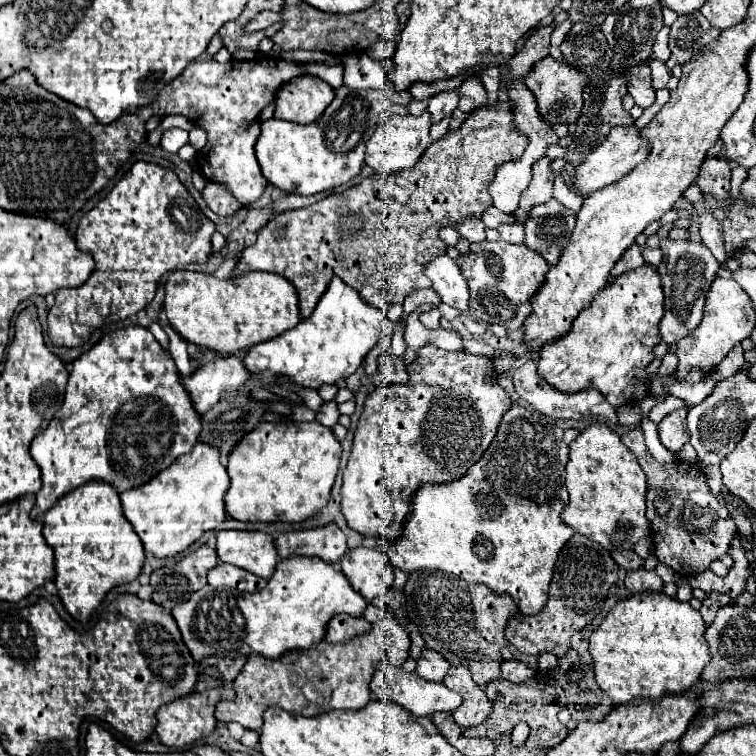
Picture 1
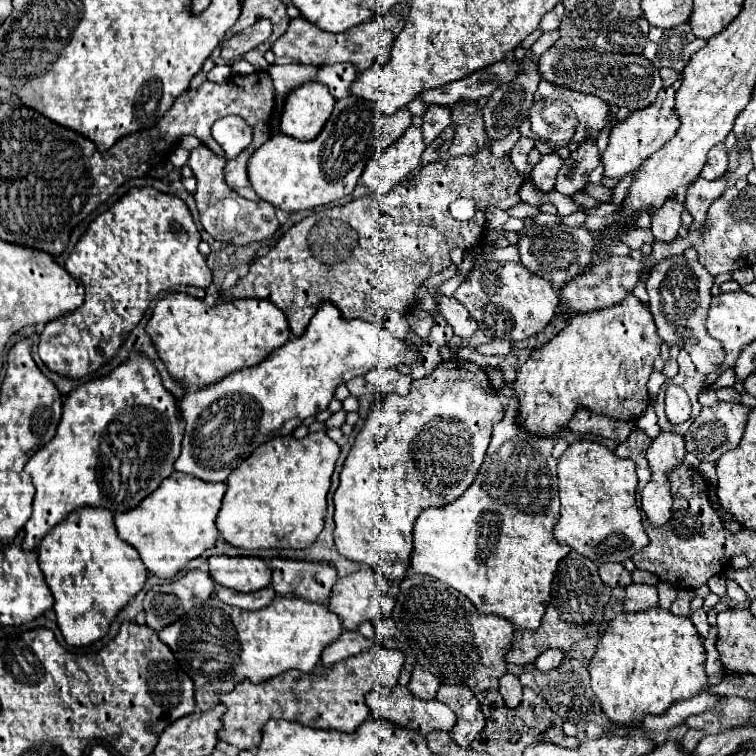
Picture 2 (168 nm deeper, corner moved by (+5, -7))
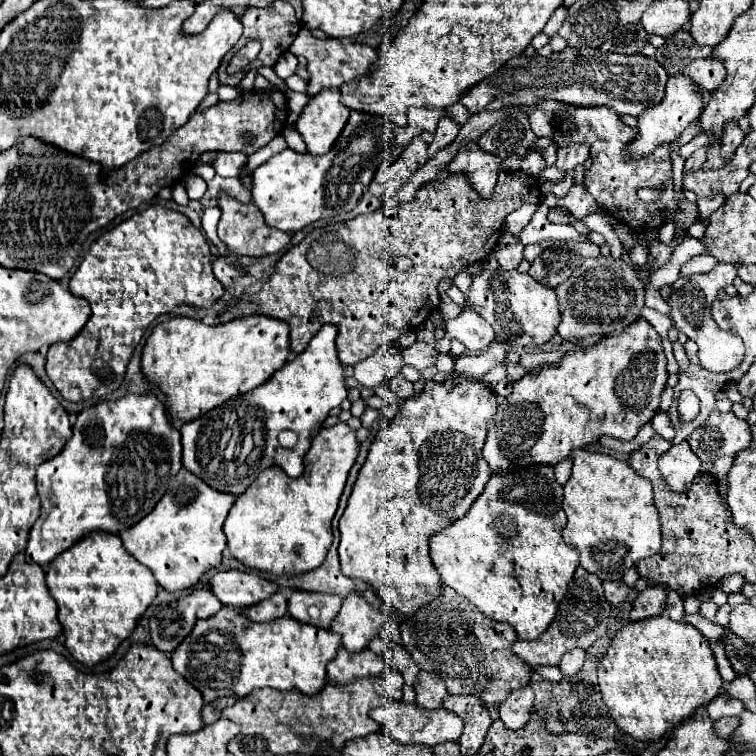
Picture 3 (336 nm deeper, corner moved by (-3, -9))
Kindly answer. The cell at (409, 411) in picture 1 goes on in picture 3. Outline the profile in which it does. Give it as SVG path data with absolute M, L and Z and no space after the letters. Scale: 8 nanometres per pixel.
M462 374L442 384L430 380L424 392L406 400L396 418L378 432L358 474L348 506L340 518L340 570L348 578L358 578L374 586L384 604L400 612L402 618L410 618L442 592L440 574L428 554L428 540L464 518L490 480L488 464L482 458L482 446L488 418L492 418L496 406L496 394L478 380L464 378Z

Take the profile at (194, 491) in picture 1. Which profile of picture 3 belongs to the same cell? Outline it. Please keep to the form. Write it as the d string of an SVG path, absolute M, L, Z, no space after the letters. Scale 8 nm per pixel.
M182 468L180 474L172 476L172 486L168 486L168 494L156 504L156 510L152 510L148 518L142 518L132 530L124 530L124 534L118 536L124 548L152 570L156 582L164 590L186 590L196 586L202 574L222 562L222 552L226 548L222 524L234 500L236 498L230 494L208 488L198 476Z

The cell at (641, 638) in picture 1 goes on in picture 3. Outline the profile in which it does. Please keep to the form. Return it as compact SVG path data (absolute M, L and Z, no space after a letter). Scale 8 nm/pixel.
M666 614L624 626L614 636L606 656L598 662L598 686L602 692L602 700L610 710L610 716L614 718L614 722L622 732L640 742L658 742L668 730L676 728L676 724L682 724L688 718L692 718L698 706L708 704L710 700L716 698L722 684L724 682L718 674L716 660L708 640L700 636L700 632L694 630L694 626L686 626L684 622L672 622Z

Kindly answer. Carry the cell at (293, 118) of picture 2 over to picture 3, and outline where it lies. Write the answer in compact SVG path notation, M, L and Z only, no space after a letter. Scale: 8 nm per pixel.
M322 90L312 98L300 120L298 132L302 134L310 154L328 154L340 132L348 122L350 110L340 102L340 90Z

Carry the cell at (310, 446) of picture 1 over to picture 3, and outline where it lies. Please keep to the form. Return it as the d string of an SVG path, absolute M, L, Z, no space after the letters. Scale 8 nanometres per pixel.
M338 422L316 434L304 458L306 470L300 478L288 478L276 466L264 470L260 478L256 478L240 498L236 498L224 522L230 554L248 568L278 576L316 570L324 562L328 546L332 544L330 522L336 514L338 500L356 458L356 430Z

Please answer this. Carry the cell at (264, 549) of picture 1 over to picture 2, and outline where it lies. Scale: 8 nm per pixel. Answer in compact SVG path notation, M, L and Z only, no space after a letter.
M210 556L208 572L216 584L236 588L238 592L254 592L270 586L270 568L258 556Z

